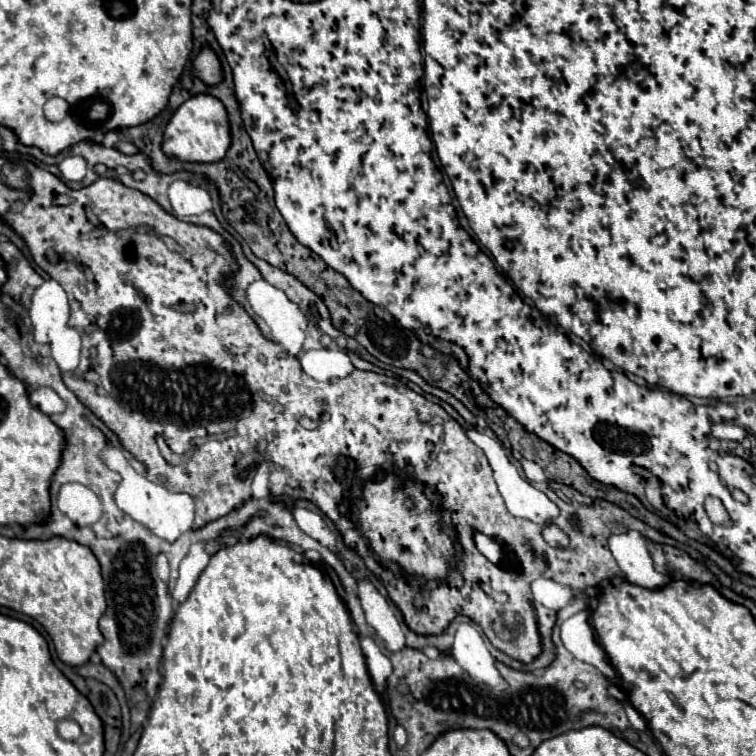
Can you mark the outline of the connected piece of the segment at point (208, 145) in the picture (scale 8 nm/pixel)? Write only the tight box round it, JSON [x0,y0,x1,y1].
[162,96,230,162]

